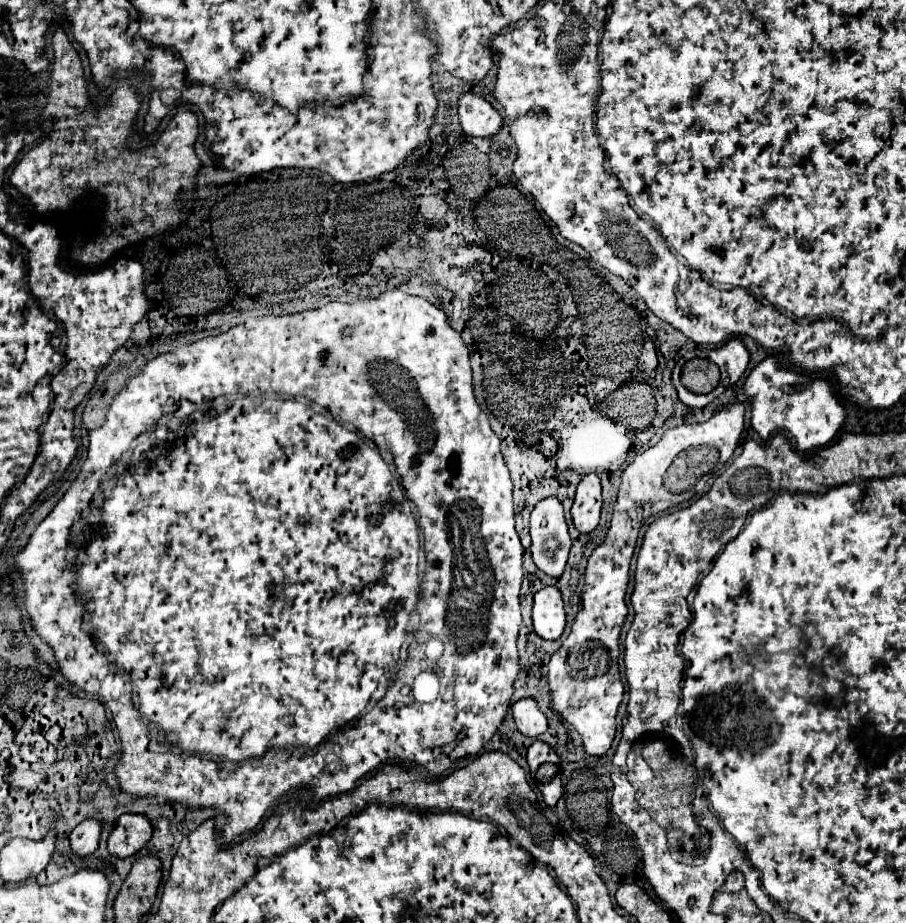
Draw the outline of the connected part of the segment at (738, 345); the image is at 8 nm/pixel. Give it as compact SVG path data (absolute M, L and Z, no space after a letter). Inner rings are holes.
M732 339L732 341L724 343L718 349L718 353L720 353L720 373L722 373L720 387L726 389L726 387L734 385L740 379L740 375L746 371L750 355L740 339Z

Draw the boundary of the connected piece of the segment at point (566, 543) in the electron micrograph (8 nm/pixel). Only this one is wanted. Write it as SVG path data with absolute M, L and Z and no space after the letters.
M556 497L542 499L530 515L532 559L540 571L560 577L572 547L562 503Z

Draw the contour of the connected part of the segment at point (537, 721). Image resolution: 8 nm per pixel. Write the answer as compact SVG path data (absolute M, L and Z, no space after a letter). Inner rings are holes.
M520 699L512 705L512 715L516 727L526 737L538 737L548 729L546 715L538 709L534 699Z

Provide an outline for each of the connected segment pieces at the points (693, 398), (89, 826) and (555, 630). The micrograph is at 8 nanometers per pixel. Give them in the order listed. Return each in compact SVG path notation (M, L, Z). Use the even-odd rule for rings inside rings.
M674 375L672 377L674 381L674 387L678 391L678 397L680 401L686 405L686 407L706 407L708 403L712 403L720 393L710 393L710 395L694 395L694 393L684 393L684 385L680 383L680 375Z
M86 819L70 833L72 853L78 857L88 857L96 851L100 839L100 821Z
M548 585L534 595L534 631L542 639L558 639L566 627L564 601L558 587Z

